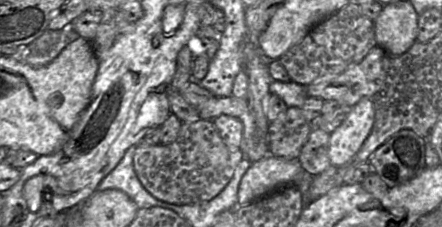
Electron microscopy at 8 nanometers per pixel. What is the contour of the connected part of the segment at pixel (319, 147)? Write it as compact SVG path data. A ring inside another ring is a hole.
M312 129L303 145L298 161L302 168L315 176L331 164L328 156L330 134L322 129Z

